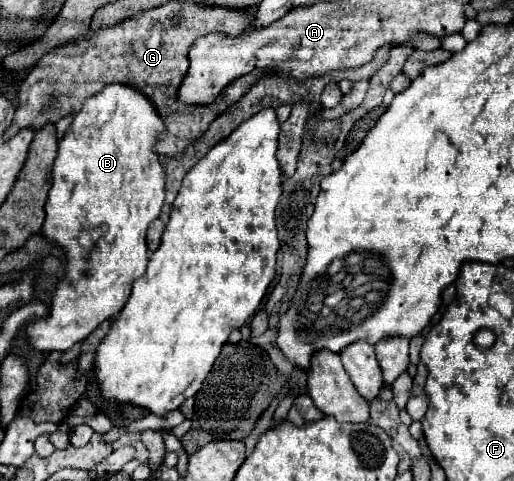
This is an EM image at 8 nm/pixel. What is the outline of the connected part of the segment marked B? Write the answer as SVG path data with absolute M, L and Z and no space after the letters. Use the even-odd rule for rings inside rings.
M110 84L84 102L60 140L40 234L46 242L62 248L66 276L54 288L48 318L30 320L24 326L30 346L38 352L66 352L76 342L82 342L104 320L114 318L124 308L134 280L144 274L148 264L146 228L160 216L164 204L164 168L154 150L160 132L164 132L164 122L144 94L124 84Z

